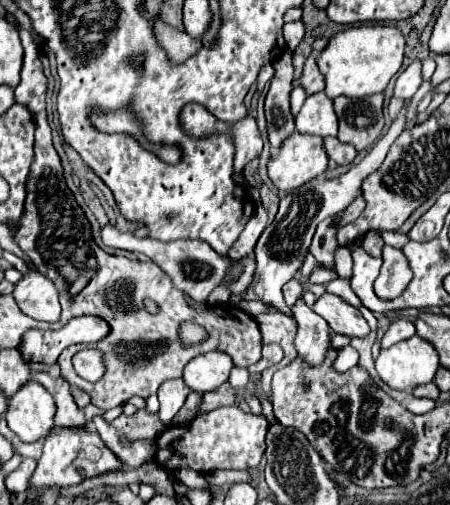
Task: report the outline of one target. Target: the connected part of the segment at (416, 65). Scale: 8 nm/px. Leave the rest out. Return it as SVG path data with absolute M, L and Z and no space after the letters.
M413 60L397 78L395 82L395 96L405 100L405 98L411 98L417 88L421 86L423 78L421 78L421 62L419 60Z

